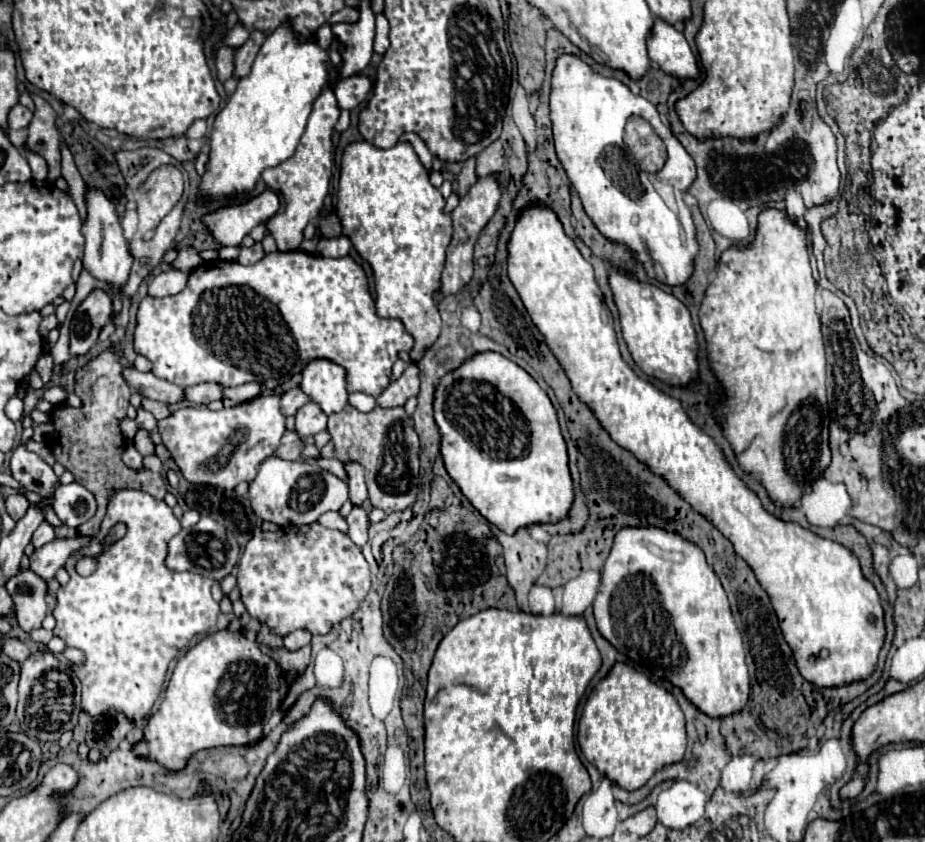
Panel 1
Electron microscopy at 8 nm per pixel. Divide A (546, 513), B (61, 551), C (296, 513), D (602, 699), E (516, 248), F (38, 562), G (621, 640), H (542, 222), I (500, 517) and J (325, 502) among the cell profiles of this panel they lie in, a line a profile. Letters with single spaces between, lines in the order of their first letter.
A I
B F
C J
D
E H
G

